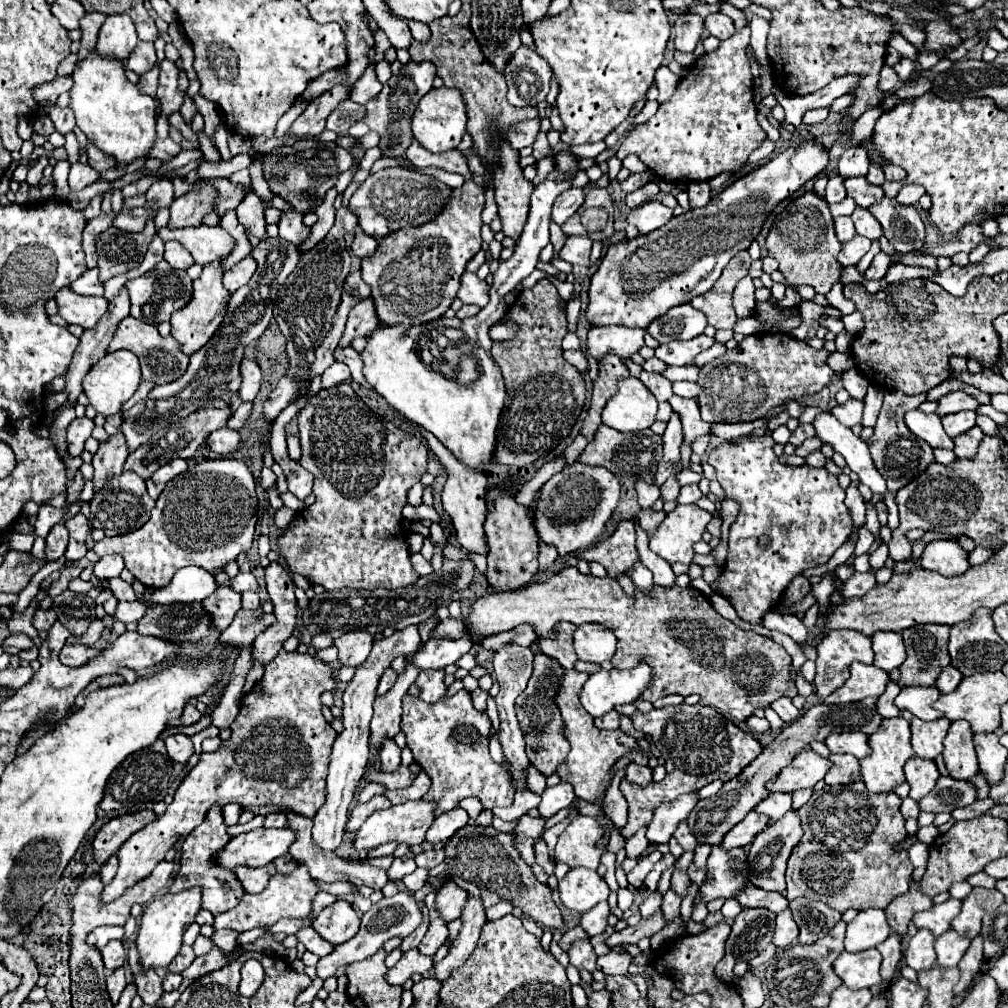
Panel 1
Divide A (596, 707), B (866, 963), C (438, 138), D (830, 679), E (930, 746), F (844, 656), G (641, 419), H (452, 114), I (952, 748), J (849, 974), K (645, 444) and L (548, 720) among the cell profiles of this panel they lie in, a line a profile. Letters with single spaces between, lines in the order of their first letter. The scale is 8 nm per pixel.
A
B J
C H
D F
E
G
I
K
L

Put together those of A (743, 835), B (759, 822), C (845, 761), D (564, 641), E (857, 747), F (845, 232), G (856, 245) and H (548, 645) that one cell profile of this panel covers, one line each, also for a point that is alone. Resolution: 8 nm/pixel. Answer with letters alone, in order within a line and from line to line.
A B
C
D H
E
F
G

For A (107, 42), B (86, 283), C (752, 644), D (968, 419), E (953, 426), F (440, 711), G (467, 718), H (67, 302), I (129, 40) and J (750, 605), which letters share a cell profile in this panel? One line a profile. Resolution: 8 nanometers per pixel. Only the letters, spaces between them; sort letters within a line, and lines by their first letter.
A I
B
C
D E
F G
H
J

